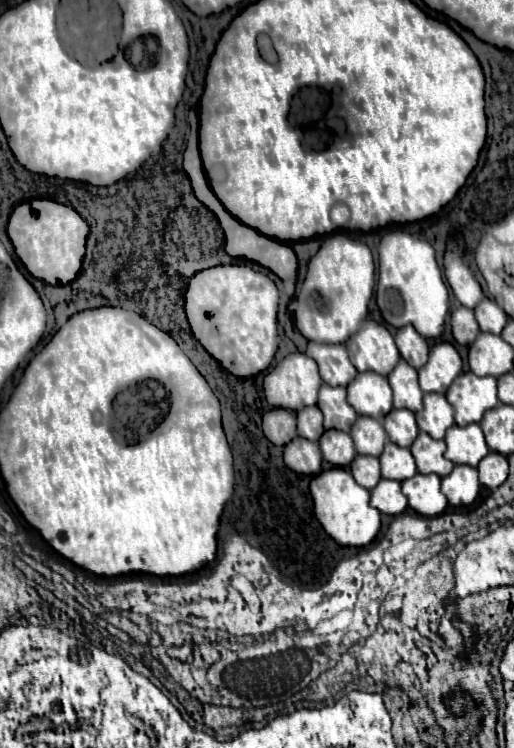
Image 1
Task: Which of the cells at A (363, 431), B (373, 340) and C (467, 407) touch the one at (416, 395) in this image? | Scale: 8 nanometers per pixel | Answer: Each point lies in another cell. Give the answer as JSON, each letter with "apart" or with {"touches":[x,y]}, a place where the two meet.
{"A":"apart","B":{"touches":[393,367]},"C":"apart"}

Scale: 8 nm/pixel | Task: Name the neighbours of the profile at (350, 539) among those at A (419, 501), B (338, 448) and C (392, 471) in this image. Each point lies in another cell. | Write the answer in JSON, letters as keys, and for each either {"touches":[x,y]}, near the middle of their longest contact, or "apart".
{"A":"apart","B":{"touches":[341,467]},"C":"apart"}

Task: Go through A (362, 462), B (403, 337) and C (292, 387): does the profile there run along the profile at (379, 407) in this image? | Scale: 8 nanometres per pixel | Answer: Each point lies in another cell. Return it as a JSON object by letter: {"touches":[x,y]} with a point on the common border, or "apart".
{"A":"apart","B":"apart","C":"apart"}

